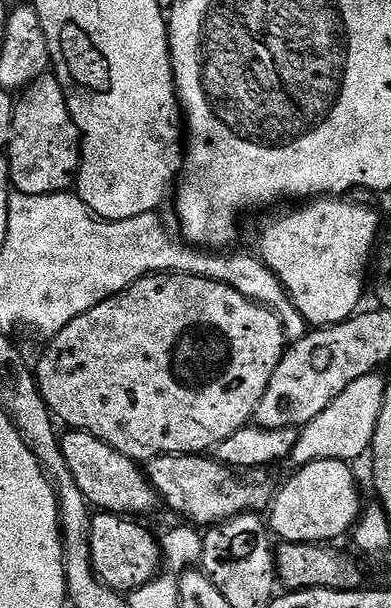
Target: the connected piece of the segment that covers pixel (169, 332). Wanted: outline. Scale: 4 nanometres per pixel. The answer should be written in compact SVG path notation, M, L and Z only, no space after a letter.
M168 272L165 274L149 274L146 278L137 280L128 290L122 290L120 294L115 294L112 298L106 298L101 304L97 304L97 308L89 308L89 312L85 312L81 316L77 316L77 320L73 320L69 325L61 331L60 334L54 335L50 339L51 342L47 346L47 351L43 354L43 359L39 362L39 370L37 366L37 381L39 383L39 392L43 395L43 399L47 401L52 415L60 423L68 422L71 430L83 430L86 434L92 434L98 441L104 442L106 446L112 446L117 452L121 452L125 456L135 459L140 464L146 464L153 458L160 458L163 454L198 454L214 451L219 443L227 440L229 436L233 436L233 432L237 432L241 427L248 425L252 421L251 413L258 411L261 406L261 389L259 390L259 330L276 330L280 329L279 318L274 310L269 310L265 306L259 305L257 302L251 302L245 296L241 296L241 292L237 292L233 288L229 288L224 282L214 282L208 278L198 278L192 274L177 274Z

